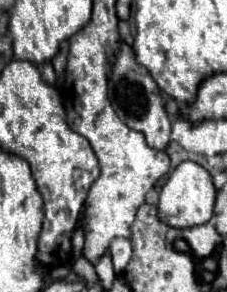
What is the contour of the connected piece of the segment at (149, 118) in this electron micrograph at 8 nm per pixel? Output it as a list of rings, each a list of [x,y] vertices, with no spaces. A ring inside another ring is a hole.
[[[120,40],[120,48],[116,52],[116,62],[114,62],[114,68],[110,74],[110,84],[108,84],[108,96],[110,96],[110,102],[112,102],[118,118],[122,118],[122,122],[126,122],[126,126],[130,126],[132,130],[142,132],[146,136],[148,146],[154,146],[156,150],[164,150],[168,146],[170,120],[162,106],[160,90],[158,90],[156,82],[150,78],[148,70],[136,62],[132,48],[124,40]]]

